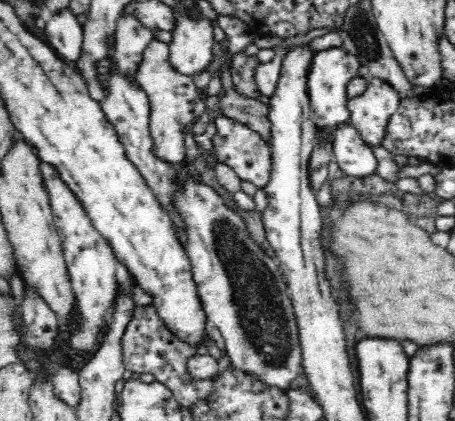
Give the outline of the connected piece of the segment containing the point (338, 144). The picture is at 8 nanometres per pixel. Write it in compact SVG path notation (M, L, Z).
M351 124L341 127L335 134L331 149L335 152L340 172L346 176L363 179L377 174L377 159L371 145L361 139Z

